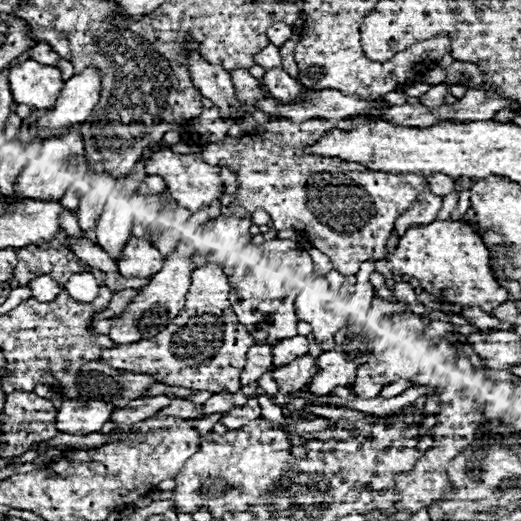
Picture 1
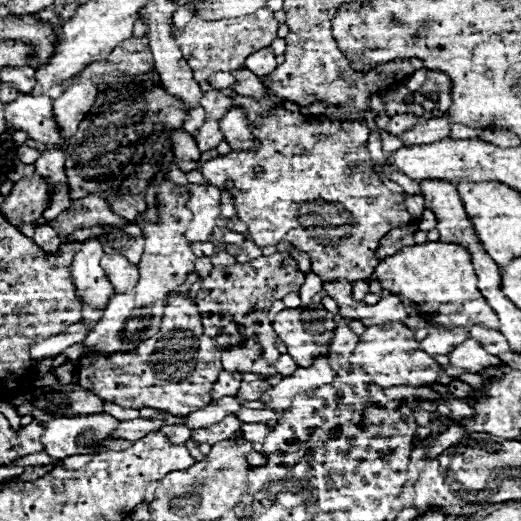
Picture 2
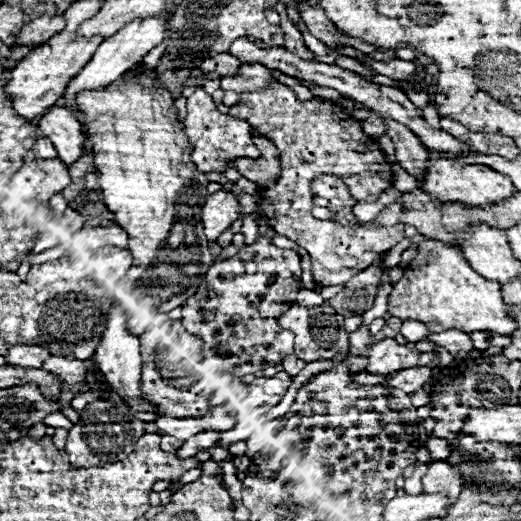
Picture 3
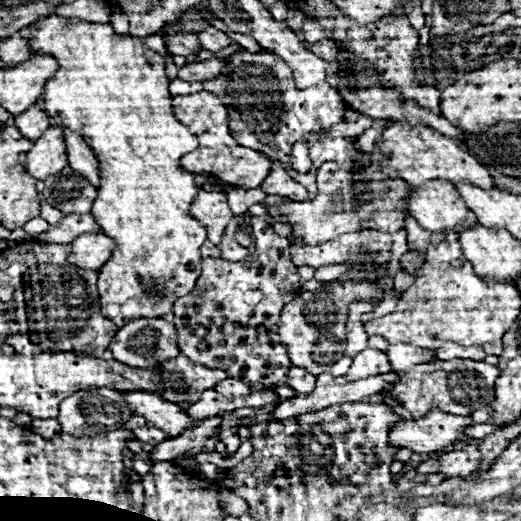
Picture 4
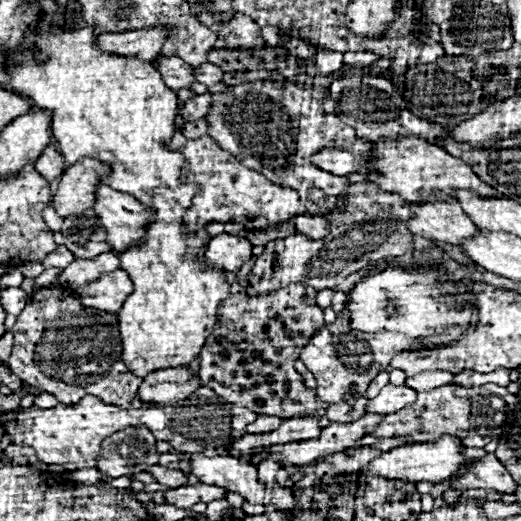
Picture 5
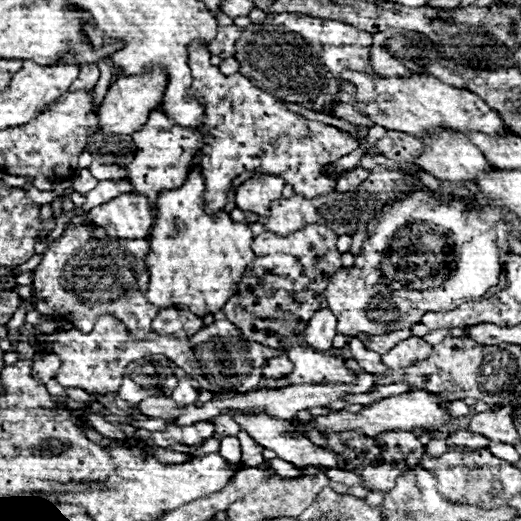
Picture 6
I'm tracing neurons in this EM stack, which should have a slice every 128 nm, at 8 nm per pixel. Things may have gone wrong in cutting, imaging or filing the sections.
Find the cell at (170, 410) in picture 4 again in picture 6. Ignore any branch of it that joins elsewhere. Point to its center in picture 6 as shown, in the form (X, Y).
(290, 446)

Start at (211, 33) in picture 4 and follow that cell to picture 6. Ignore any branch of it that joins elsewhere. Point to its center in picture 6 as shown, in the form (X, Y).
(234, 4)

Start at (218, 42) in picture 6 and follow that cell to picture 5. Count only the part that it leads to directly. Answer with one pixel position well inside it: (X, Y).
(193, 111)

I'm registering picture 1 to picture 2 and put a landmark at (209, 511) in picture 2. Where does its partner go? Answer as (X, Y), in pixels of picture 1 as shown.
(229, 496)

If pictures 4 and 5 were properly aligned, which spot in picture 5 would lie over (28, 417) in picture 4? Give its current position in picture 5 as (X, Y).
(58, 463)

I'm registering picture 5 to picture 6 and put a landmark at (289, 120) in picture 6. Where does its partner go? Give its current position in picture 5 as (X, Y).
(254, 181)

